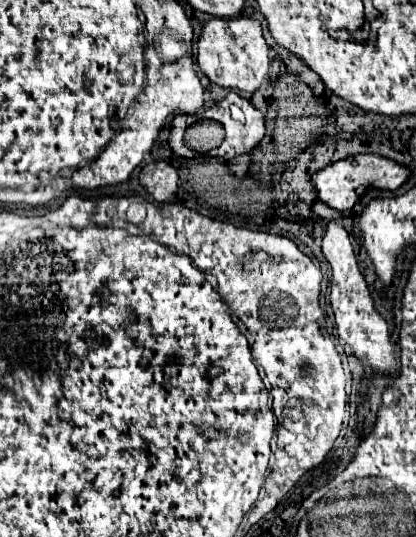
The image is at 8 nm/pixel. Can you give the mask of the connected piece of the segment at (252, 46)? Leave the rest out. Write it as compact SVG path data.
M211 18L205 22L197 42L197 64L203 74L221 88L255 92L269 70L269 48L265 44L261 22L251 18Z

